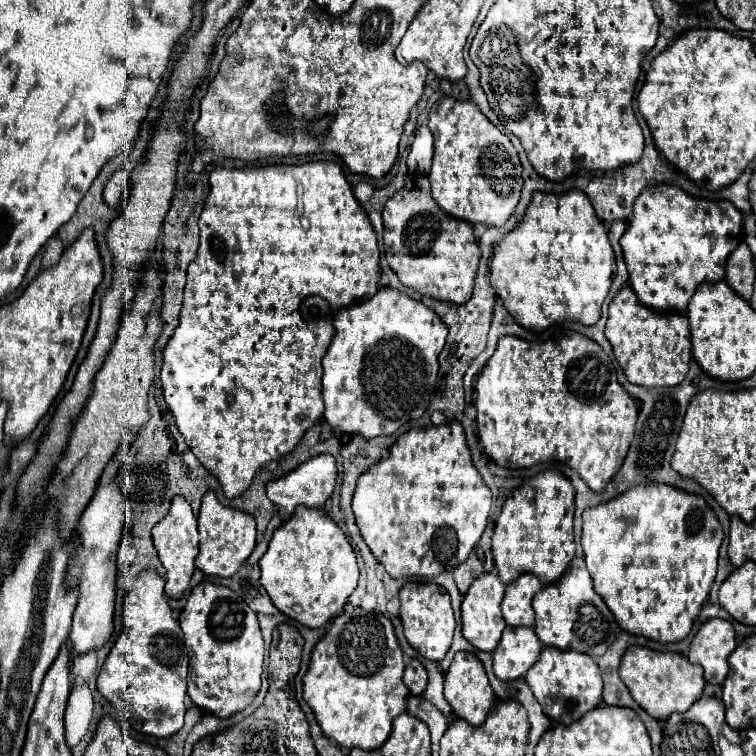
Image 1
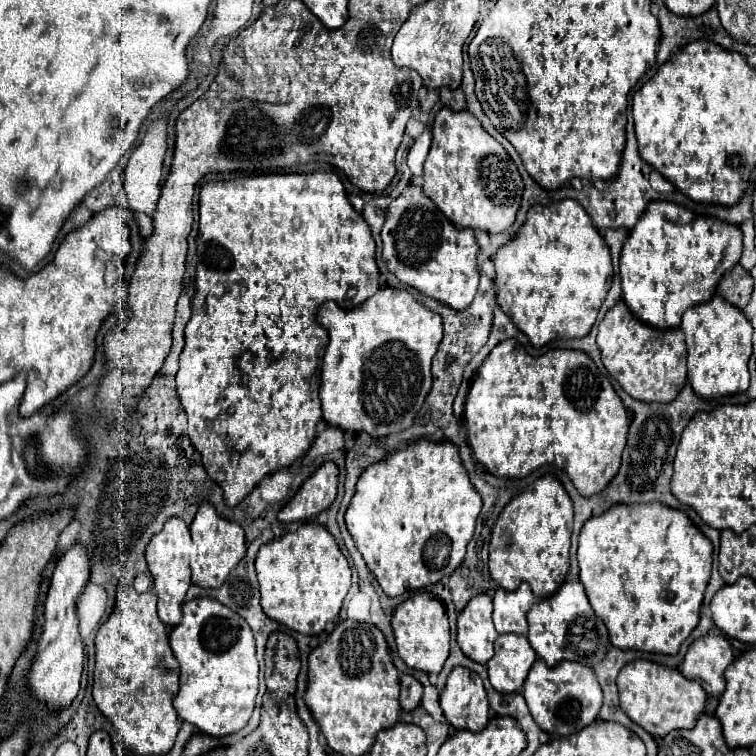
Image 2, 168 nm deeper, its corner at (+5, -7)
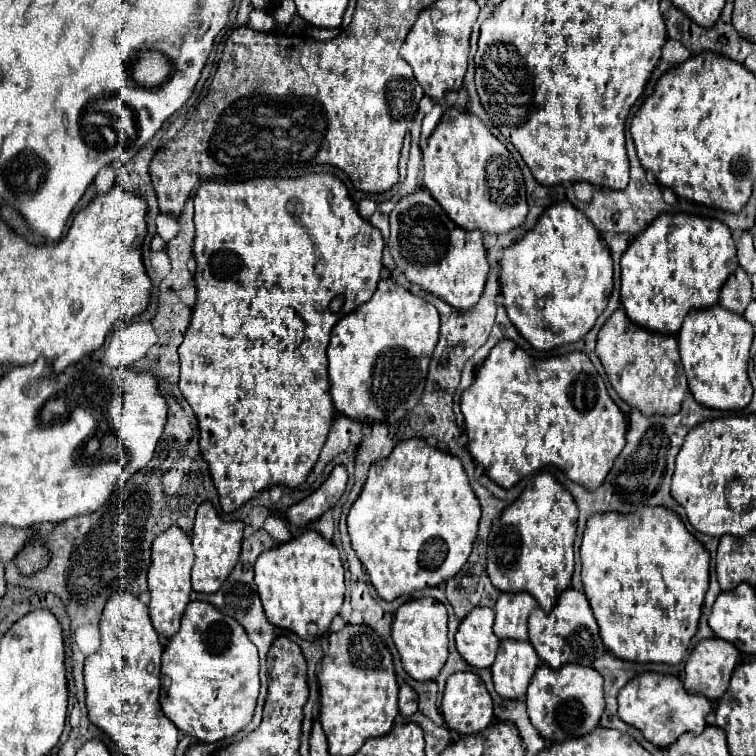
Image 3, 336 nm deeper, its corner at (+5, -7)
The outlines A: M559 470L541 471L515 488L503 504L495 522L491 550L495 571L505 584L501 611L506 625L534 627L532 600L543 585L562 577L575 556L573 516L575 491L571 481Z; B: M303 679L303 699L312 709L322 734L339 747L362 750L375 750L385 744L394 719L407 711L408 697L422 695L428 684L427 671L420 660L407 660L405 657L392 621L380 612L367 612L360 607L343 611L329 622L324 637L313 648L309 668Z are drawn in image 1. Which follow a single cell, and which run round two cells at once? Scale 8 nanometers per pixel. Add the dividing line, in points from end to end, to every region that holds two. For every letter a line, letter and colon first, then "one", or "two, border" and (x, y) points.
A: two, border (505, 584), (525, 572), (532, 573), (543, 584)
B: two, border (406, 659), (402, 681), (411, 694)

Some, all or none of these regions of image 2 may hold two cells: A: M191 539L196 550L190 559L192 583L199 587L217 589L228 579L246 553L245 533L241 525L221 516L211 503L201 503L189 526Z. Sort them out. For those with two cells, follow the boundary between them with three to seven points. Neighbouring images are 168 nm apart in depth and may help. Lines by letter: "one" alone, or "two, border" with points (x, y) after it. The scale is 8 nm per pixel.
A: one

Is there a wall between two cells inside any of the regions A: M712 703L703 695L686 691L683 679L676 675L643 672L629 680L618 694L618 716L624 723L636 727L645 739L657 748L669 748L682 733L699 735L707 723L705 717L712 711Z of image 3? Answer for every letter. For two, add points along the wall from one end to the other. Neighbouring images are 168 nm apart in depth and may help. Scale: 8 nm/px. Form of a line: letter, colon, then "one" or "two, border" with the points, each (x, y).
A: one

